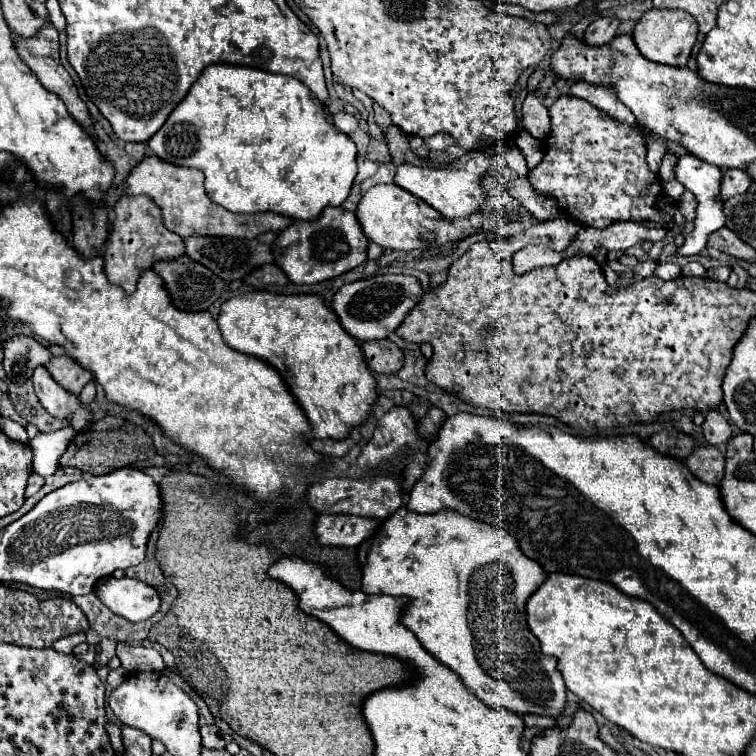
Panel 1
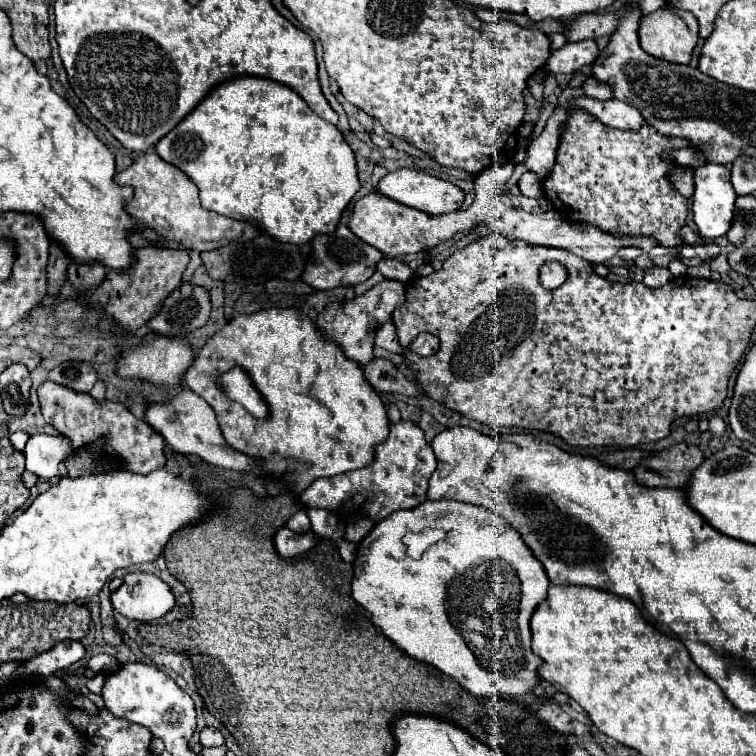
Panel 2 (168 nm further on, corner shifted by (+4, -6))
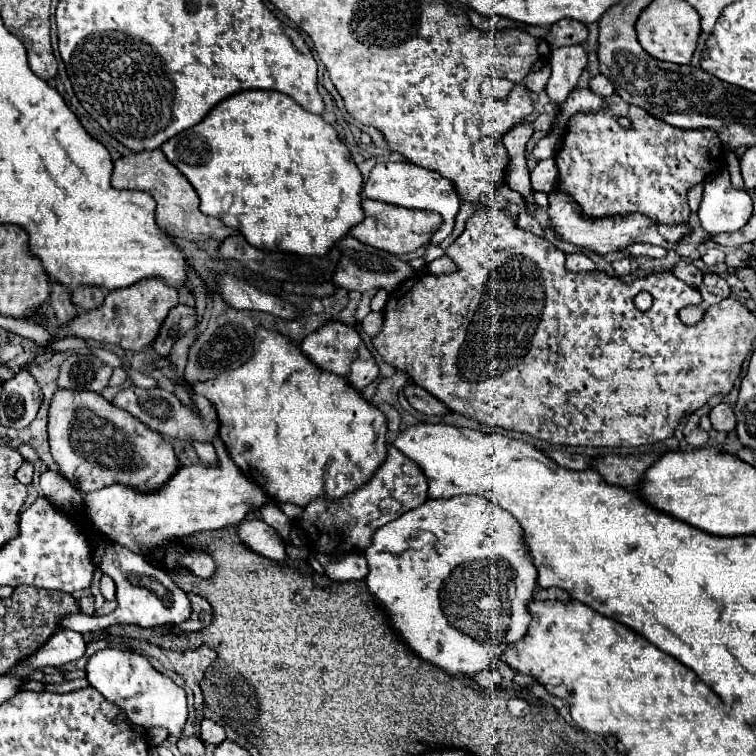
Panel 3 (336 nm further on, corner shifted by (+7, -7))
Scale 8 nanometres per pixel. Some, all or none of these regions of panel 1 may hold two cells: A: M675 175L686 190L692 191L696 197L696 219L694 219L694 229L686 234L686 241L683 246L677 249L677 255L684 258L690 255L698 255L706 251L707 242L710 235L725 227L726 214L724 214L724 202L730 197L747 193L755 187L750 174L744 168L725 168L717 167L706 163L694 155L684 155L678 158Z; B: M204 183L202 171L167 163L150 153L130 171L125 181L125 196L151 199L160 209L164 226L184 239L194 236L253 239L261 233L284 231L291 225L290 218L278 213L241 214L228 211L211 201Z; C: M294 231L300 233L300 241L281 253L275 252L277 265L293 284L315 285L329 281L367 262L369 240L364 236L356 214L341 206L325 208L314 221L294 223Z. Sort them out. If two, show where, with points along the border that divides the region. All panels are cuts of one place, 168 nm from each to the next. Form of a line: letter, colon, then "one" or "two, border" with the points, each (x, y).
A: two, border (723, 169), (719, 196), (724, 201)
B: one
C: one

